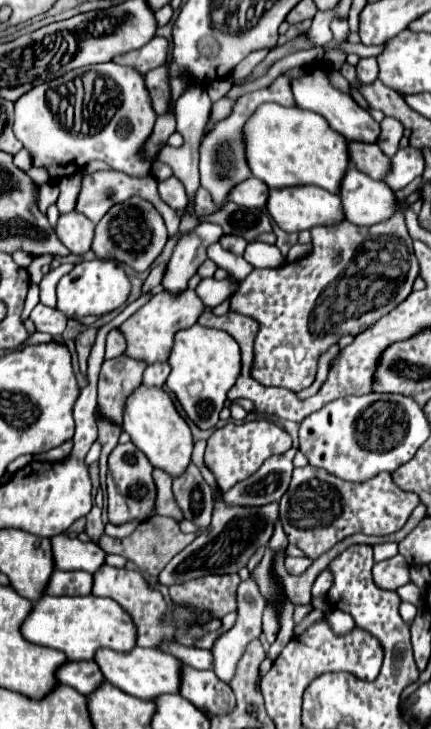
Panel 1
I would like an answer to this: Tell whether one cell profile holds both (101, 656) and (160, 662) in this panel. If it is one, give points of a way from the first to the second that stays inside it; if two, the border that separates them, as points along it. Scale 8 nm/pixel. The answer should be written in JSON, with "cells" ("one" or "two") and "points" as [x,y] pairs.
{"cells":"one","points":[[132,668]]}

